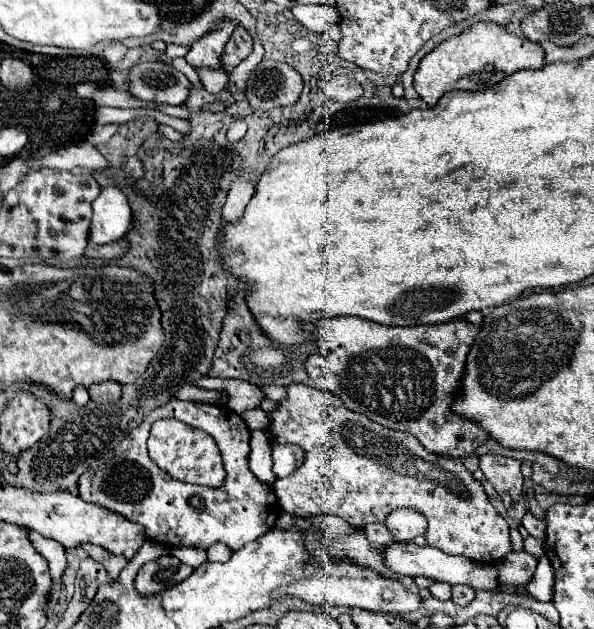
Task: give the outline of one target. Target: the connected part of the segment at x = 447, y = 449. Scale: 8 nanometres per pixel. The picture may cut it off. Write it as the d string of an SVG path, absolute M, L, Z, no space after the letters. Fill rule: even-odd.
M332 317L316 325L318 351L308 357L306 371L318 389L338 395L348 409L364 413L380 425L412 433L430 453L460 459L472 455L488 439L484 429L450 411L464 371L466 353L476 335L478 327L464 319L452 319L428 327L386 327L360 317Z

